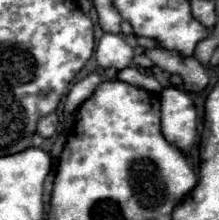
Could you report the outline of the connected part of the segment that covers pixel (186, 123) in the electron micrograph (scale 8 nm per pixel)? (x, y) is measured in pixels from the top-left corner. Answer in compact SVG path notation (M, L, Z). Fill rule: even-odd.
M168 86L160 94L162 98L162 134L176 146L190 154L196 142L196 110L190 96L174 86Z

